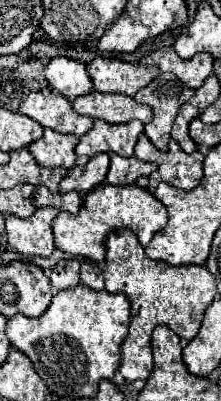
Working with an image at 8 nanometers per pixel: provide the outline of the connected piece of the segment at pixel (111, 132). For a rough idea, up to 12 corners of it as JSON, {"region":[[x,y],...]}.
{"region":[[99,119],[79,137],[77,155],[131,157],[143,125],[117,127]]}

